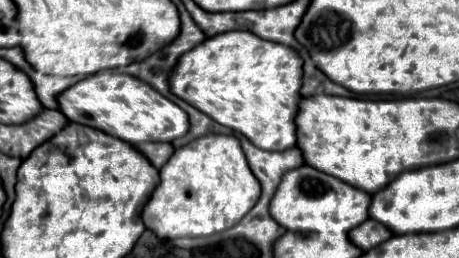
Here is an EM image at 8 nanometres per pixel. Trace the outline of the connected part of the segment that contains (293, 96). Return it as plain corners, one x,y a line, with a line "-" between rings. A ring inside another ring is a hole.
230,31
206,39
192,51
184,53
170,75
172,91
218,121
242,135
246,135
256,147
266,151
286,151
296,145
296,111
302,99
302,59
288,47
274,41
264,41
250,31

